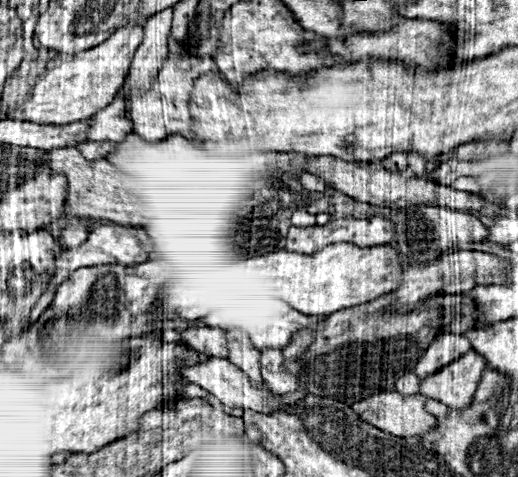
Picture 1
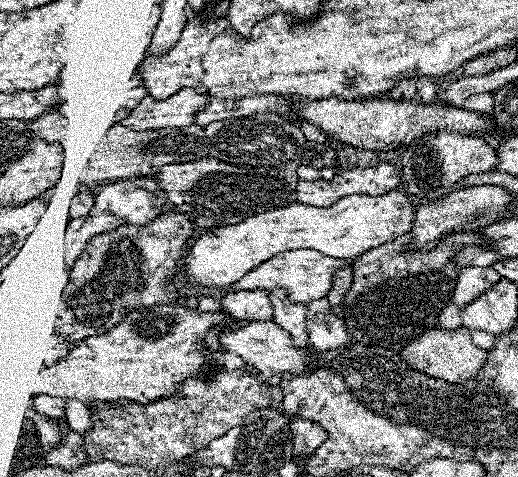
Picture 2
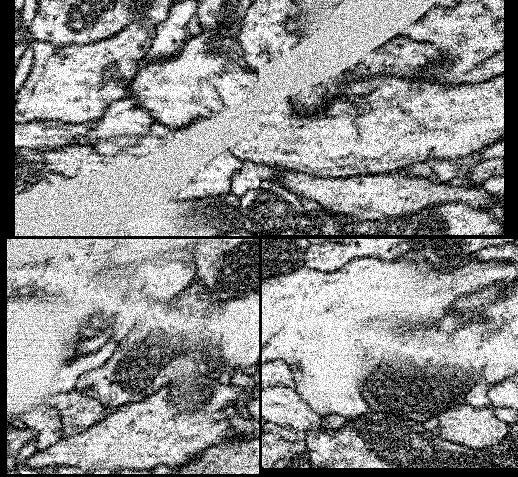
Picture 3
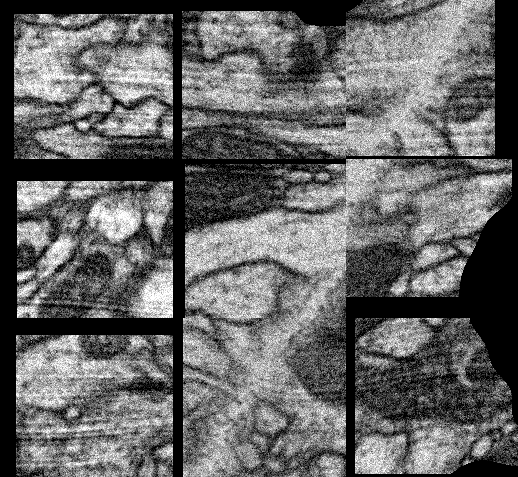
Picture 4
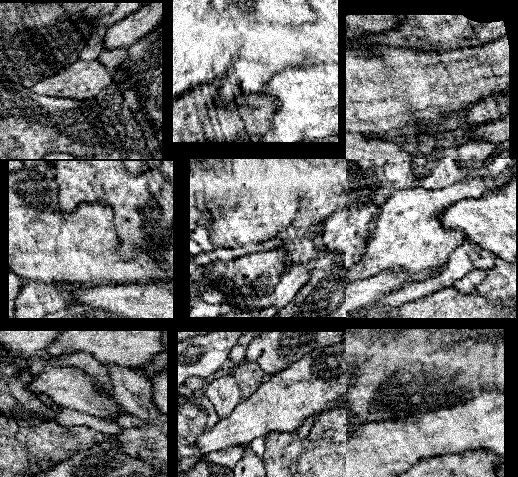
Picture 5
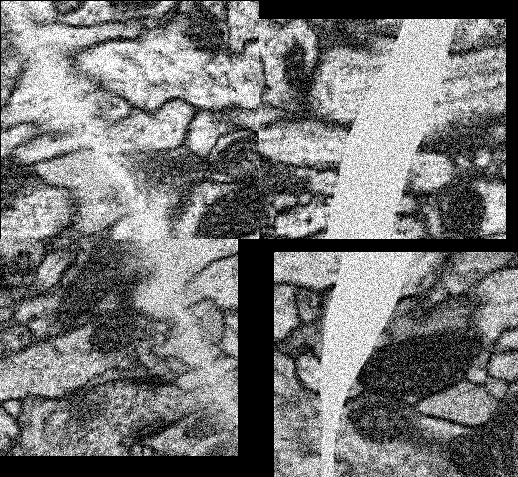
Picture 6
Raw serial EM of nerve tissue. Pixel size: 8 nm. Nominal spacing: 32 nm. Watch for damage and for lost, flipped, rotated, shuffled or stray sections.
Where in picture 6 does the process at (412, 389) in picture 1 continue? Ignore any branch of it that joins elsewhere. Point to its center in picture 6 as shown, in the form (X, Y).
(477, 373)

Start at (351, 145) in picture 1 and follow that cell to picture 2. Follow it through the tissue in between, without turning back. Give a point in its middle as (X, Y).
(360, 40)

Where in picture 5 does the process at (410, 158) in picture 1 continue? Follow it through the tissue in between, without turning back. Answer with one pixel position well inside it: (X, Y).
(427, 144)

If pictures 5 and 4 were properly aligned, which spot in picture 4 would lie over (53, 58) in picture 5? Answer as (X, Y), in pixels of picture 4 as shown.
(366, 285)

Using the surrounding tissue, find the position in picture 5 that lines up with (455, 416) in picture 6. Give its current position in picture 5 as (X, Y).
(66, 93)

